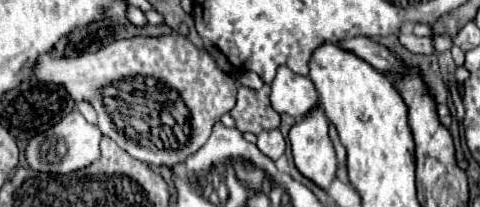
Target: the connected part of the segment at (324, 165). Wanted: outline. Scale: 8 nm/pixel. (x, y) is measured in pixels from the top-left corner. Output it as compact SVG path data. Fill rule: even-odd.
M317 105L313 107L305 117L301 117L289 131L289 141L291 141L291 149L293 149L293 159L295 159L295 167L307 177L311 179L315 185L319 185L321 189L327 189L331 179L335 177L337 171L337 159L335 159L335 149L333 143L329 139L329 121L323 113L323 107Z

